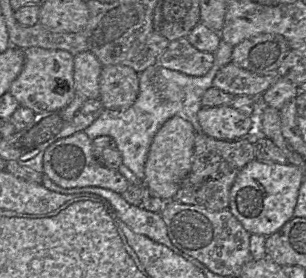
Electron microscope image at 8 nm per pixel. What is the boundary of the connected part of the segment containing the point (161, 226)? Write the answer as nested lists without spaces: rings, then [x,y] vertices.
[[[44,174],[41,184],[51,191],[65,195],[99,195],[110,203],[119,219],[123,221],[133,232],[143,234],[155,242],[164,244],[178,255],[183,254],[183,251],[173,245],[170,240],[167,226],[161,213],[148,211],[141,206],[134,206],[128,203],[121,194],[106,188],[91,186],[63,188],[54,183]]]

